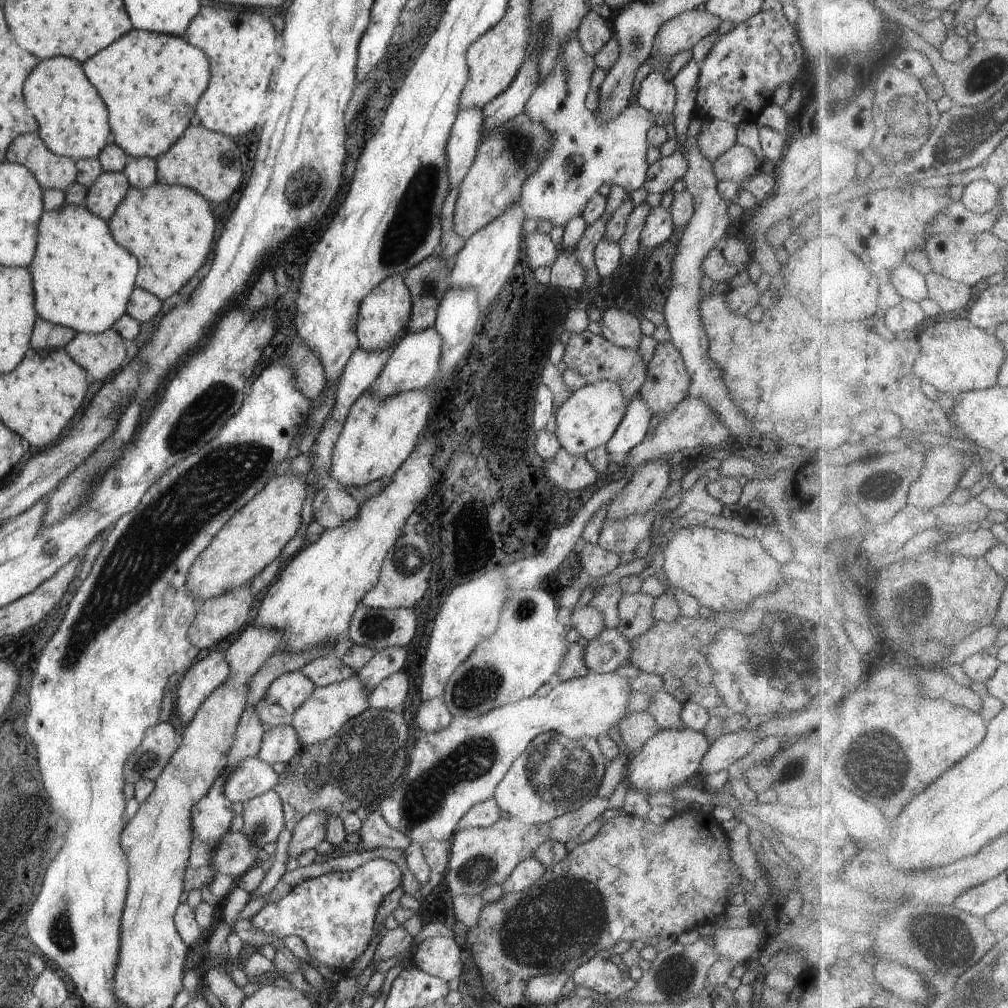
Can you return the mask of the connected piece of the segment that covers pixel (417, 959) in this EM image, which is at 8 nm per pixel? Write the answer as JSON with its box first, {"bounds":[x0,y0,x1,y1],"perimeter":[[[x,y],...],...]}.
{"bounds":[411,936,464,982],"perimeter":[[[434,936],[426,938],[411,954],[411,963],[422,972],[449,982],[464,972],[462,948],[455,938]]]}

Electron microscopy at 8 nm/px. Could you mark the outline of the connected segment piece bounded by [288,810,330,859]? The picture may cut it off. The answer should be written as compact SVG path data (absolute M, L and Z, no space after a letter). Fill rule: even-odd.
M322 810L310 812L292 831L288 856L299 858L306 850L314 849L326 838L326 823L330 814Z

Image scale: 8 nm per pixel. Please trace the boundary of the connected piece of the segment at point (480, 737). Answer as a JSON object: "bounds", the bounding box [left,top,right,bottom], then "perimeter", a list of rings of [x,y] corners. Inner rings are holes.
{"bounds":[378,671,636,846],"perimeter":[[[592,671],[581,678],[555,682],[553,690],[544,698],[531,695],[508,706],[486,712],[478,718],[454,717],[444,730],[438,730],[434,734],[422,734],[420,738],[416,738],[409,754],[410,766],[404,770],[402,784],[396,786],[396,792],[382,799],[378,811],[392,828],[410,838],[416,845],[421,846],[430,840],[450,841],[464,814],[472,806],[493,798],[498,782],[508,773],[514,758],[518,758],[518,754],[522,754],[534,738],[544,732],[558,732],[567,738],[586,736],[597,739],[598,736],[613,735],[620,720],[631,713],[627,704],[634,693],[636,691],[630,690],[628,678],[616,673]]]}

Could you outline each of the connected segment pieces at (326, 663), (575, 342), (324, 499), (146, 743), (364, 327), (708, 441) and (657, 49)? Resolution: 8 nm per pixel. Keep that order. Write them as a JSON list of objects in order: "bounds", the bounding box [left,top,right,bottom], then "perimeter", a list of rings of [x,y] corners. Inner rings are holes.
[{"bounds":[300,654,355,687],"perimeter":[[[331,654],[312,660],[312,662],[307,663],[300,672],[302,672],[315,687],[324,687],[336,682],[343,682],[355,674],[353,669],[345,666],[341,660],[334,658]]]},{"bounds":[562,330,647,400],"perimeter":[[[588,330],[570,336],[570,342],[566,342],[566,353],[562,360],[568,369],[576,370],[578,374],[581,374],[588,384],[606,380],[618,382],[618,386],[622,386],[624,396],[631,400],[638,396],[646,382],[647,366],[639,350],[616,347],[604,336],[593,334]]]},{"bounds":[312,482,361,529],"perimeter":[[[335,482],[320,489],[312,502],[313,521],[326,529],[334,529],[356,518],[361,505],[347,489]]]},{"bounds":[124,720,180,783],"perimeter":[[[169,720],[147,729],[144,740],[124,764],[125,783],[155,781],[180,747],[180,740],[180,733]]]},{"bounds":[356,275,412,352],"perimeter":[[[402,275],[386,278],[380,282],[362,301],[359,308],[358,324],[356,326],[359,348],[366,352],[380,352],[386,348],[395,348],[402,330],[408,330],[412,312],[412,300]]]},{"bounds":[623,396,730,474],"perimeter":[[[686,396],[680,406],[670,414],[670,418],[662,418],[654,434],[648,434],[641,444],[638,444],[632,451],[628,452],[628,460],[623,465],[626,474],[630,473],[650,460],[658,457],[670,456],[675,452],[686,448],[696,448],[697,446],[718,446],[723,444],[730,437],[730,430],[718,420],[718,414],[708,408],[700,398]]]},{"bounds":[651,9,722,59],"perimeter":[[[693,9],[668,20],[656,34],[651,57],[674,59],[679,52],[691,50],[700,40],[719,28],[722,18],[706,10]]]}]

